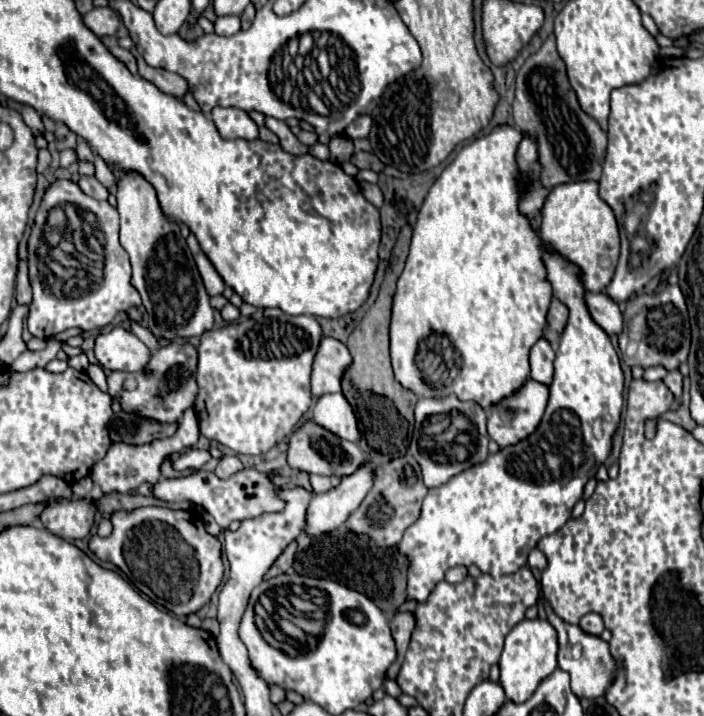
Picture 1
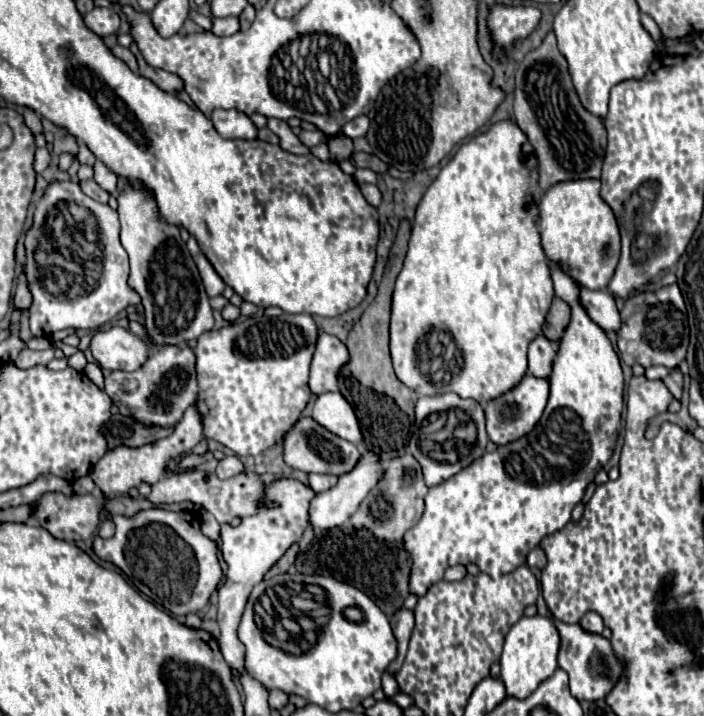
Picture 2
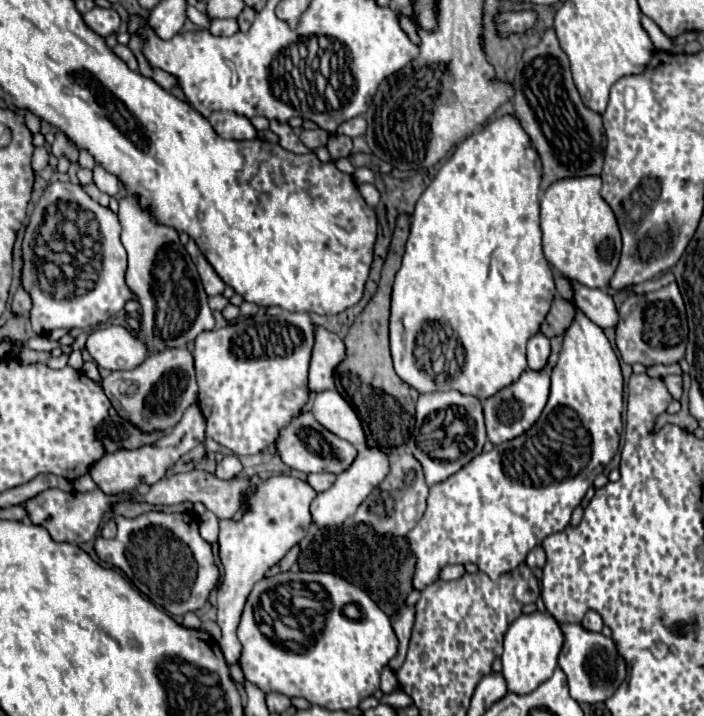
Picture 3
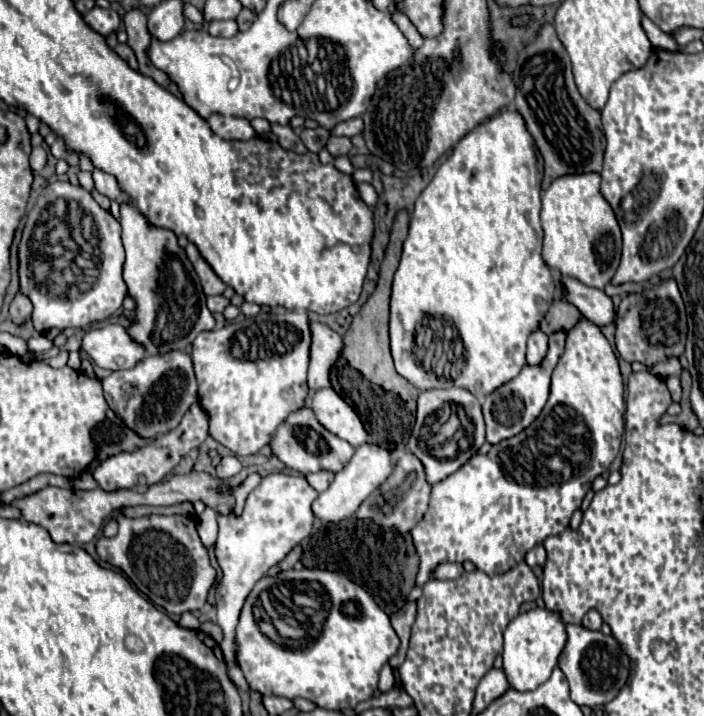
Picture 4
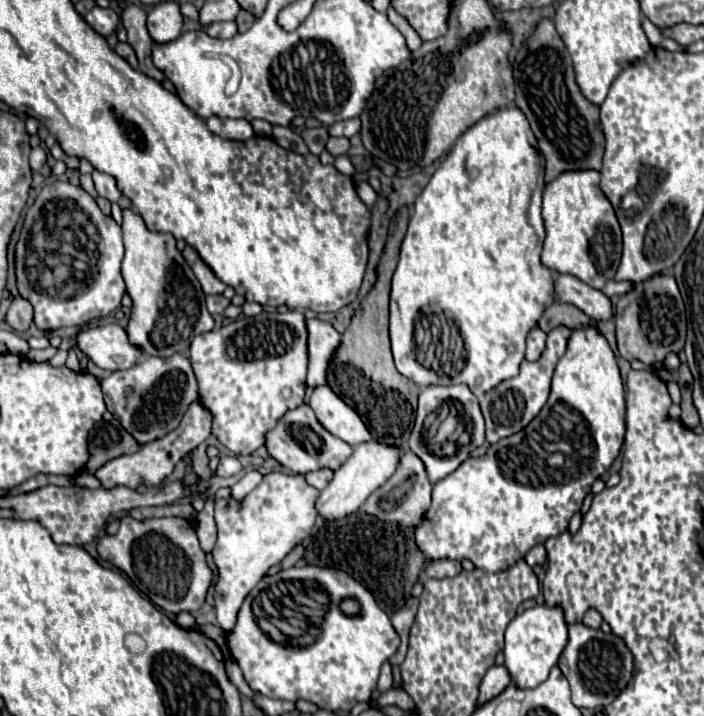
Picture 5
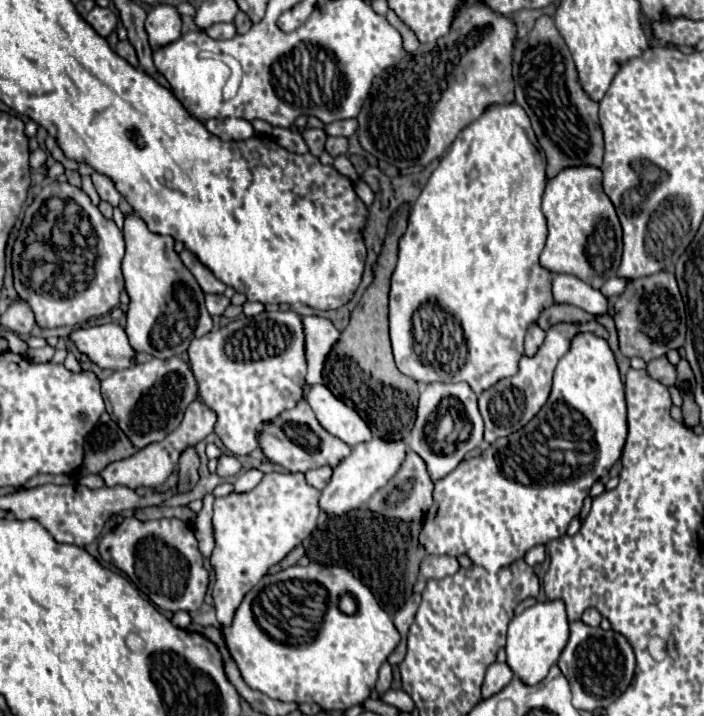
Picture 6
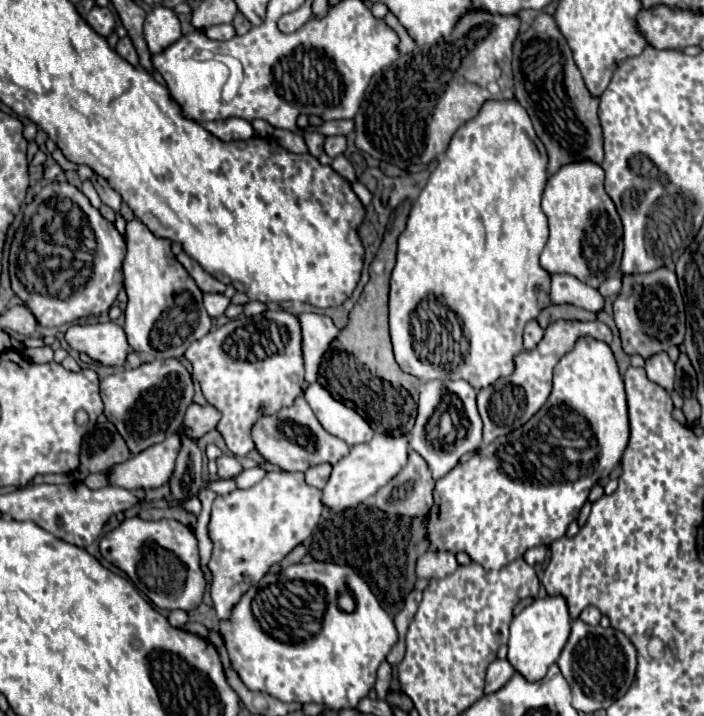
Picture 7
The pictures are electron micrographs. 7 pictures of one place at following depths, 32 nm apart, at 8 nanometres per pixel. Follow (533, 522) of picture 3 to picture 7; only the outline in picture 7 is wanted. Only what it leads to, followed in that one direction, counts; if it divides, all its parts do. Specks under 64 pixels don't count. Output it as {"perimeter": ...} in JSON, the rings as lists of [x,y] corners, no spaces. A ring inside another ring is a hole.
{"perimeter":[[[580,338],[576,342],[574,350],[568,352],[566,356],[562,356],[562,360],[556,364],[556,368],[554,368],[554,388],[552,388],[552,394],[548,396],[546,404],[522,428],[518,428],[516,432],[510,432],[508,436],[496,438],[492,444],[480,448],[470,460],[458,464],[444,478],[436,480],[434,506],[430,508],[430,514],[428,514],[428,518],[430,518],[428,520],[428,538],[432,542],[432,548],[436,548],[436,550],[450,550],[454,554],[456,552],[466,552],[480,566],[484,566],[488,570],[500,570],[502,566],[506,566],[512,560],[520,558],[528,548],[550,546],[554,540],[562,538],[566,534],[566,528],[578,518],[580,508],[588,500],[588,492],[592,490],[594,482],[598,484],[600,478],[610,476],[610,472],[620,464],[626,446],[628,446],[628,402],[624,400],[624,382],[622,382],[622,376],[618,372],[614,354],[612,354],[610,346],[600,342],[600,340]]]}

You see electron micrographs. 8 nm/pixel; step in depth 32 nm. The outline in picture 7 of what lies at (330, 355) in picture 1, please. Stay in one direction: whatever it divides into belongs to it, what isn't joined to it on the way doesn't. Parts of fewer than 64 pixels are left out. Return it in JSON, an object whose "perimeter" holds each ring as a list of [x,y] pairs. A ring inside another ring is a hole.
{"perimeter":[[[316,312],[298,314],[298,322],[302,328],[302,352],[306,366],[306,382],[316,382],[318,364],[330,342],[336,338],[338,328],[328,316]]]}

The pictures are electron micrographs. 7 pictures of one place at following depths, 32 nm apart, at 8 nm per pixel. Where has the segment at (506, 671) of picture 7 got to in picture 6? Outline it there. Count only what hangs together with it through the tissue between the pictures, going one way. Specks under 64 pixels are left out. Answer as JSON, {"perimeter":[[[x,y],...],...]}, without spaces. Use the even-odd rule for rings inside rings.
{"perimeter":[[[506,662],[490,664],[486,678],[484,678],[484,686],[482,686],[482,698],[488,698],[488,696],[500,692],[512,680],[512,676],[514,676],[514,672],[512,672],[512,668],[508,668]]]}

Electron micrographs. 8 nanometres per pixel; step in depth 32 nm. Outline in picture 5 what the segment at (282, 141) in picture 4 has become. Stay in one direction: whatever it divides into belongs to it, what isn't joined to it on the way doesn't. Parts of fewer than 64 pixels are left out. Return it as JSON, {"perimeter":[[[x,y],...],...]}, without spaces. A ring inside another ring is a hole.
{"perimeter":[[[274,126],[272,136],[276,138],[276,142],[278,142],[282,148],[292,150],[292,152],[296,152],[296,154],[308,154],[308,146],[304,144],[302,136],[300,136],[300,134],[296,134],[292,128]]]}

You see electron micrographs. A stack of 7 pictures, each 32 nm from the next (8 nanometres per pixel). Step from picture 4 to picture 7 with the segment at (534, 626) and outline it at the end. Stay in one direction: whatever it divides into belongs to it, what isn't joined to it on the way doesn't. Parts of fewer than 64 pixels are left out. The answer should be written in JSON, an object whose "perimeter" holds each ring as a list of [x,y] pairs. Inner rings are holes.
{"perimeter":[[[546,596],[536,598],[528,608],[524,608],[518,616],[514,616],[510,624],[510,640],[508,640],[508,660],[510,664],[526,678],[540,680],[548,666],[554,664],[570,636],[570,614],[568,602],[564,596]]]}

